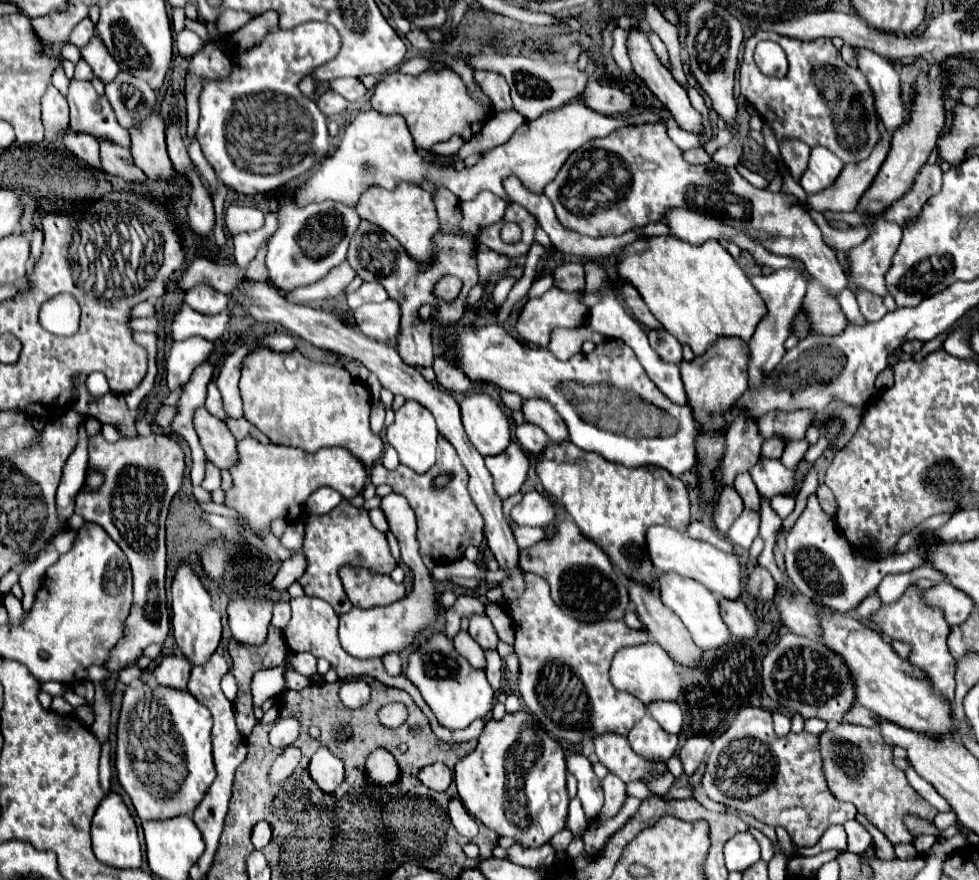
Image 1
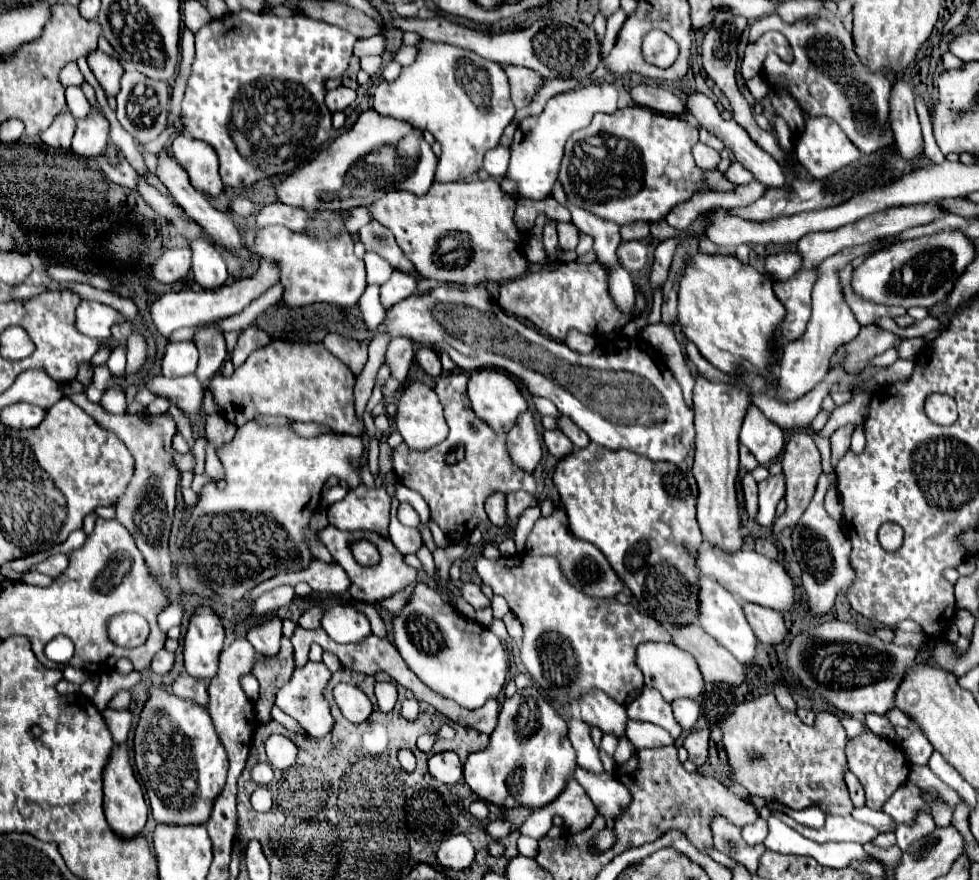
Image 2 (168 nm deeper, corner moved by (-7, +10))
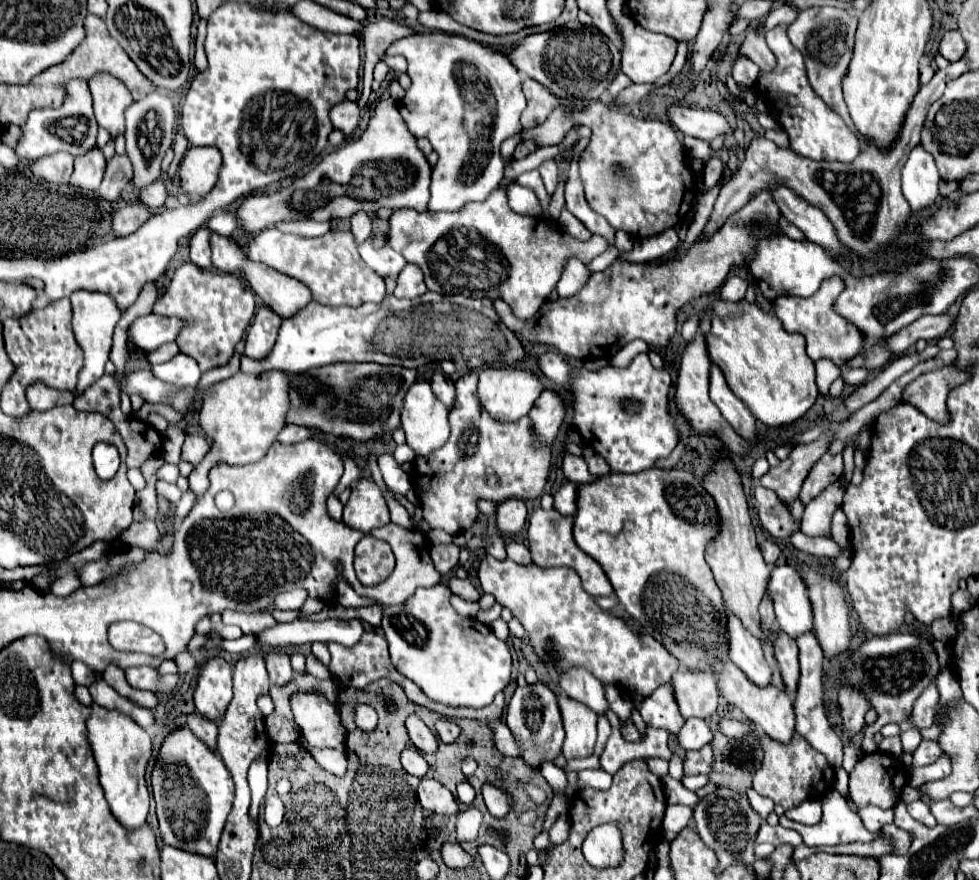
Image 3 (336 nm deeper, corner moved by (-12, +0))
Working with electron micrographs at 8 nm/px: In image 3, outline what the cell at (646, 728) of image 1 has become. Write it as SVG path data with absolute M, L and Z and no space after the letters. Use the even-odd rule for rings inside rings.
M662 684L648 698L644 698L638 706L638 712L650 728L662 728L670 734L678 734L680 726L684 724L684 718L680 716L676 700L672 696L670 684Z

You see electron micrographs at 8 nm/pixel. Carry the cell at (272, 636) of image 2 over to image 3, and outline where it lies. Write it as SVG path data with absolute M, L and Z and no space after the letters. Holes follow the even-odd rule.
M264 652L264 662L266 662L272 684L282 686L292 678L292 666L290 666L288 654L284 654L284 652Z

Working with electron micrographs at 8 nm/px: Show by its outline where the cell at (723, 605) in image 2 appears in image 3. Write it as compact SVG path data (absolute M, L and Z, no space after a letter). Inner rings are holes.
M732 612L728 614L728 656L730 660L744 670L744 674L758 686L770 684L770 668L762 656L762 648L756 636L752 636Z

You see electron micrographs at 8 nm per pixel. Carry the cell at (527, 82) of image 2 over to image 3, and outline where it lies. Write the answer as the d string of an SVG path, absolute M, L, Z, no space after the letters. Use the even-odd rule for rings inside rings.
M524 78L522 90L528 100L528 106L522 114L522 128L524 130L544 122L548 118L548 114L560 104L560 100L552 92L548 92L548 88L544 88L542 84L538 84L530 78Z

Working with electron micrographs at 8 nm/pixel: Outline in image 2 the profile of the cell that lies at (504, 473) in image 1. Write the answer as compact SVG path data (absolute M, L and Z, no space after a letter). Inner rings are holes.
M531 408L519 414L515 428L511 428L511 432L507 434L507 446L511 460L519 464L519 468L523 468L525 472L535 470L543 456L543 448L541 448L541 430L539 424L535 422Z

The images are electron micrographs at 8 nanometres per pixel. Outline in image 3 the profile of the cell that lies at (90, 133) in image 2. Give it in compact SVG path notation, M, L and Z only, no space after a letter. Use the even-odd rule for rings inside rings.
M98 146L74 158L74 172L70 176L70 186L80 194L92 194L98 190L104 174L104 154Z

